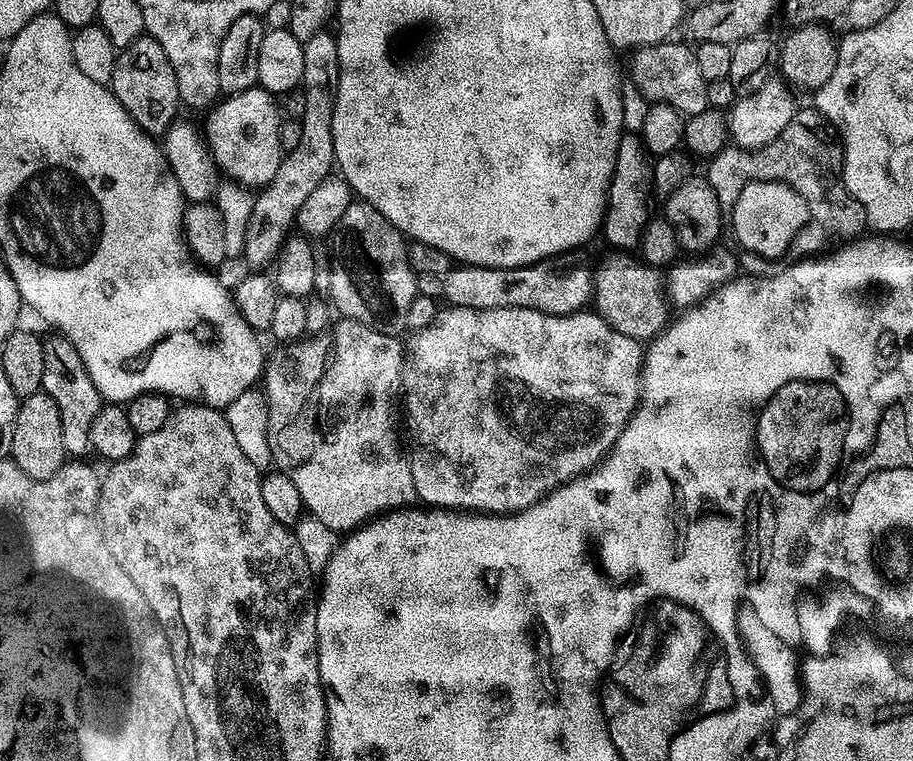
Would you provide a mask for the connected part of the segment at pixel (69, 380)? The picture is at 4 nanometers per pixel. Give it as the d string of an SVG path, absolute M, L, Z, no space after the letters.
M52 334L52 337L44 340L42 390L50 394L50 398L54 398L54 406L58 406L58 414L62 414L62 442L69 457L87 457L84 455L93 451L90 428L94 426L94 418L100 413L102 397L94 386L78 350L67 337Z

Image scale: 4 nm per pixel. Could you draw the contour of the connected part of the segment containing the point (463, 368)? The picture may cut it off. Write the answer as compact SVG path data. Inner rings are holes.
M444 306L444 307L441 307L441 308L440 308L440 309L439 309L439 311L437 311L437 313L436 313L436 317L435 317L435 318L434 318L434 322L430 322L430 326L426 326L426 330L418 330L418 331L417 331L417 332L412 332L412 333L411 333L411 335L409 335L409 337L410 337L410 338L409 338L409 340L406 340L406 363L405 363L405 366L404 366L404 378L403 378L403 381L402 381L402 408L403 408L403 404L404 404L404 408L405 408L405 410L406 410L406 411L408 411L408 432L409 432L409 434L410 434L410 435L412 435L412 452L411 452L411 448L410 448L410 459L411 459L411 462L412 462L412 473L413 473L413 474L414 474L414 486L415 486L415 487L416 487L416 495L417 495L417 497L419 497L419 499L420 499L420 500L421 500L421 501L423 501L423 500L425 500L425 502L424 502L424 501L423 501L423 503L424 503L424 504L425 504L425 505L428 505L428 506L431 506L431 507L433 507L433 508L442 508L442 509L445 509L445 510L459 510L459 511L462 511L462 512L470 512L470 513L473 513L473 514L511 514L511 513L514 513L514 512L521 512L521 511L522 511L522 510L526 510L526 509L527 509L527 508L529 508L529 507L530 507L530 506L534 506L534 505L535 505L535 504L536 504L536 503L538 503L538 502L539 502L539 501L540 501L540 500L543 500L543 499L544 499L544 497L545 497L545 496L549 496L549 494L551 494L551 492L553 492L553 491L555 491L555 489L556 489L556 488L561 488L561 487L563 487L563 485L564 485L564 484L569 484L569 483L571 483L571 481L572 481L572 480L577 480L577 479L579 479L579 477L580 477L580 476L585 476L585 475L587 475L587 473L588 473L588 472L591 472L591 471L592 471L592 470L593 470L593 469L594 469L594 468L596 468L596 467L597 467L597 465L599 465L599 464L600 464L600 463L601 463L601 461L603 461L603 460L604 460L604 458L605 458L605 457L606 457L606 456L608 456L608 454L609 454L609 453L610 453L610 452L611 452L611 450L612 450L612 448L613 448L613 447L615 447L615 445L616 445L616 443L617 443L617 442L618 442L618 438L619 438L619 437L620 437L620 436L621 436L621 434L622 434L622 433L623 433L623 432L624 432L624 428L625 428L625 427L627 427L627 425L628 425L628 423L629 423L629 420L630 420L630 419L631 419L631 417L632 417L632 415L633 415L633 414L635 414L635 413L636 413L636 407L637 407L637 405L638 405L638 404L639 404L639 402L640 402L640 400L641 400L641 397L642 397L642 377L643 377L643 375L644 375L644 363L645 363L645 353L646 353L646 348L645 348L645 345L644 345L644 344L643 344L643 343L641 343L641 341L639 341L639 340L635 340L635 339L634 339L634 338L626 338L626 334L618 334L618 330L614 330L614 329L613 329L613 328L611 328L611 326L609 326L609 324L608 324L608 323L606 323L606 321L604 321L604 319L602 319L602 318L601 318L601 317L600 317L600 316L599 316L599 314L597 314L597 313L596 313L596 312L595 312L595 311L592 311L592 310L581 310L581 311L579 311L579 312L573 312L573 313L572 313L572 315L570 315L570 316L548 316L548 315L547 315L547 314L546 314L546 313L545 313L545 312L539 312L539 311L538 311L538 310L530 310L530 309L529 309L529 308L499 308L499 309L498 309L498 310L474 310L474 309L473 309L473 308L458 308L458 307L455 307L455 306Z

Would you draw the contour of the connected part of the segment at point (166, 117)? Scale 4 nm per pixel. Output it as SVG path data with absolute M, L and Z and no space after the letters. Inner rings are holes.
M147 34L139 36L129 48L119 49L110 87L118 102L122 102L126 114L130 114L136 125L153 138L163 137L177 119L176 108L181 107L181 102L174 66L170 66L166 50Z

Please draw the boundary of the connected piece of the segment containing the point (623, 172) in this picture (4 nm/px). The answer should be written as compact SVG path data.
M625 134L618 142L612 180L608 184L608 203L602 221L602 236L608 239L612 250L632 250L640 243L644 226L650 219L650 156L644 151L644 142L636 134Z

